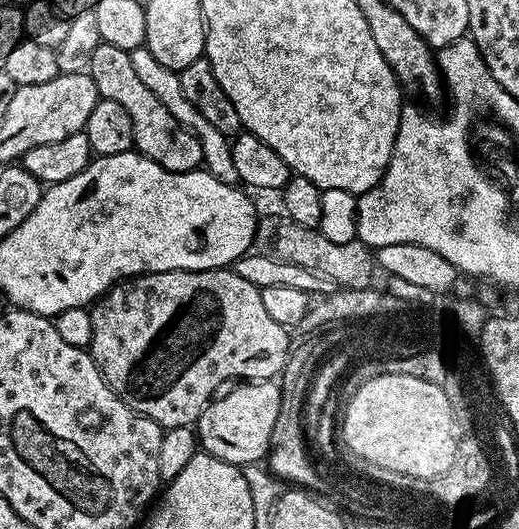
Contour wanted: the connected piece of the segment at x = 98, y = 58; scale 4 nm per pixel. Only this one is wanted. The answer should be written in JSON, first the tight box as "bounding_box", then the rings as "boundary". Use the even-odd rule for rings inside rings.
{"bounding_box":[89,43,203,173],"boundary":[[[99,43],[97,49],[93,50],[89,74],[102,98],[117,101],[117,105],[123,106],[125,113],[129,113],[133,121],[134,150],[140,155],[149,157],[149,161],[157,161],[161,169],[169,169],[173,173],[198,171],[203,167],[201,141],[197,141],[192,131],[179,124],[177,117],[173,117],[173,113],[169,113],[169,109],[157,101],[154,93],[145,89],[144,83],[137,78],[128,52],[117,49],[117,45]]]}

